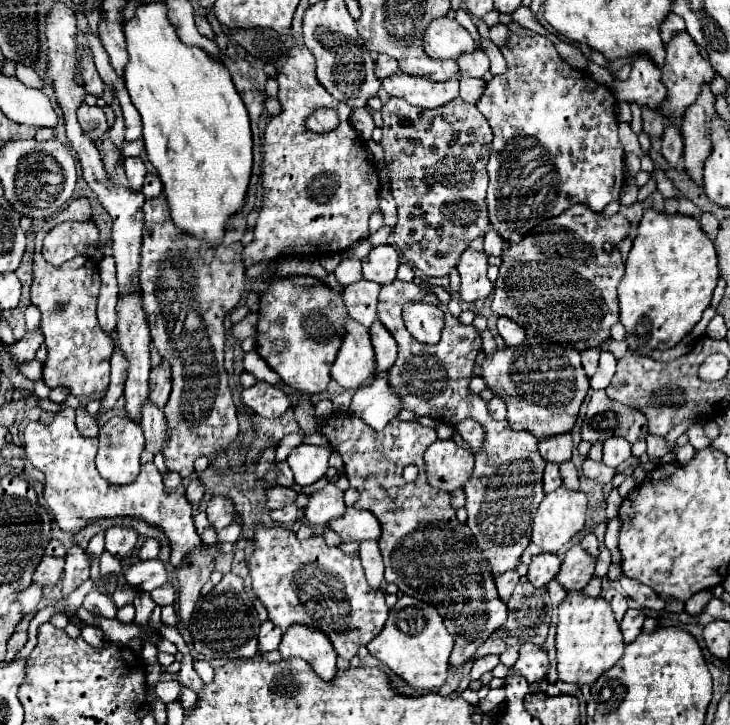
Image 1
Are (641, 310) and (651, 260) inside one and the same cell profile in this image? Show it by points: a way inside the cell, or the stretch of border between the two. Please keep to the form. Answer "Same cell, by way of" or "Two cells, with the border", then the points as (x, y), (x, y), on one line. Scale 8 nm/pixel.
Same cell, by way of (649, 286)

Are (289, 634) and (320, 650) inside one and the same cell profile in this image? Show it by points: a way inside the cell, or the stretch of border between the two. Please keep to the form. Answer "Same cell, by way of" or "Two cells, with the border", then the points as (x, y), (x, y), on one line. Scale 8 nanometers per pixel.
Same cell, by way of (306, 639)

